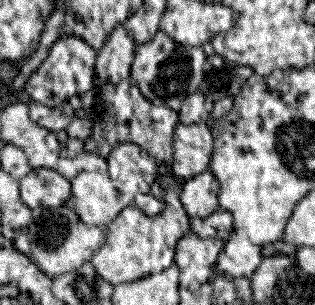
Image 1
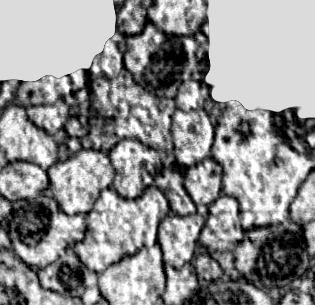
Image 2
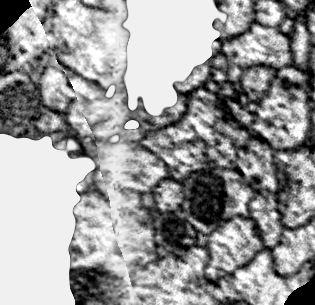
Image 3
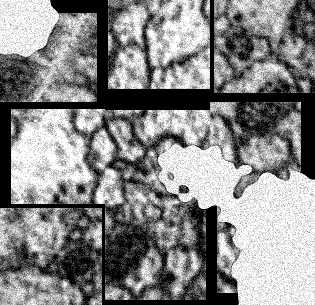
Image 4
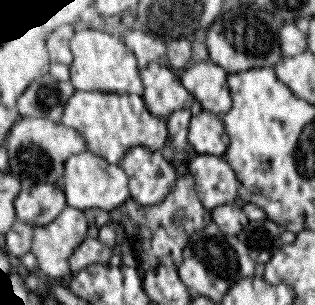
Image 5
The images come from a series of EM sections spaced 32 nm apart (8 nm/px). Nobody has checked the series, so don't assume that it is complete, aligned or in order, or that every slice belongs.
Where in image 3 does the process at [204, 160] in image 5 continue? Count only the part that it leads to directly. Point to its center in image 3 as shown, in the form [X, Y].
[138, 170]

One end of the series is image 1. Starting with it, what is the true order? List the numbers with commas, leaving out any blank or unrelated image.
1, 5, 2, 4, 3

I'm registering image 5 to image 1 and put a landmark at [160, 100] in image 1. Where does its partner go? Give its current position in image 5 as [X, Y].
[199, 237]

